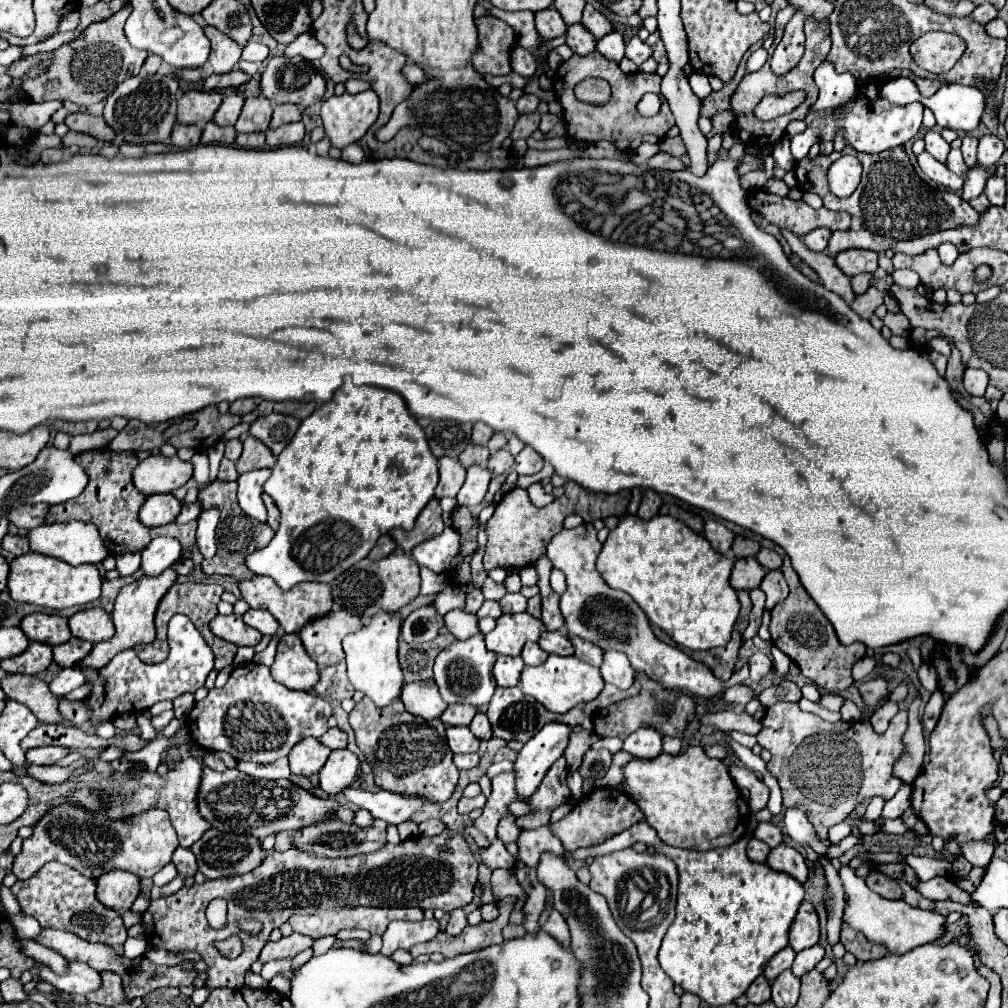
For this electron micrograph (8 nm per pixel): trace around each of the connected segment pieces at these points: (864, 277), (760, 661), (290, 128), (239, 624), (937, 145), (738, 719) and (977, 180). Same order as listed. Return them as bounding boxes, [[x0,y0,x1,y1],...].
[[851,274,871,294],[749,652,771,680],[267,122,305,148],[211,614,261,646],[925,130,951,164],[699,710,761,736],[963,166,991,200]]

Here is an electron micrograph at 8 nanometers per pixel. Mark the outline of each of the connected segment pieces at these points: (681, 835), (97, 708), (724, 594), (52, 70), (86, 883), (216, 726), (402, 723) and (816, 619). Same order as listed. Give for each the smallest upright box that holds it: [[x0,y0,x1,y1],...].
[[623,746,749,850],[85,614,213,724],[597,516,739,650],[9,6,149,106],[11,862,127,944],[187,664,331,764],[349,696,459,802],[769,556,865,692]]

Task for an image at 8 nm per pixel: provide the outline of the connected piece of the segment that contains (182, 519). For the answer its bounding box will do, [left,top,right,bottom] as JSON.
[175,500,201,524]

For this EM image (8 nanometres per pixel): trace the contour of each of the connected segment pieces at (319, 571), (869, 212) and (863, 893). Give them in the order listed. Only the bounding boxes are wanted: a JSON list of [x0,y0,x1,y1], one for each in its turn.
[[245,380,439,590],[795,146,979,240],[839,866,947,954]]

